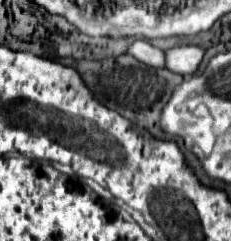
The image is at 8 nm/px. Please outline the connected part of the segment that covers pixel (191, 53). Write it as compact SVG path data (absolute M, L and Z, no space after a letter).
M176 46L166 50L164 56L166 56L164 68L168 68L170 72L194 74L204 56L204 50L200 46Z

